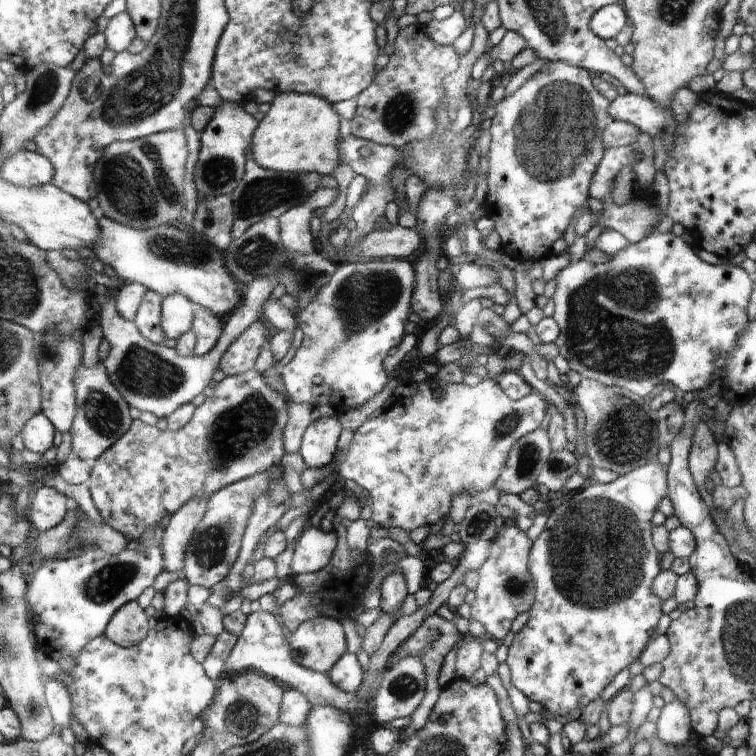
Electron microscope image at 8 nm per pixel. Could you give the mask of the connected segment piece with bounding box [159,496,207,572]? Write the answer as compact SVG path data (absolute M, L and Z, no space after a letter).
M206 496L180 509L168 522L159 547L163 551L163 560L168 572L183 572L184 556L188 550L194 529L206 512Z

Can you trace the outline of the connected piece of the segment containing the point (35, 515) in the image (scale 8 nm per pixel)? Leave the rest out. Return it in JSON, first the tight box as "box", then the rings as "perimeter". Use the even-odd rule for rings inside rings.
{"box":[27,487,67,530],"perimeter":[[[41,487],[37,490],[27,510],[27,516],[37,530],[58,527],[67,516],[67,497],[55,488]]]}

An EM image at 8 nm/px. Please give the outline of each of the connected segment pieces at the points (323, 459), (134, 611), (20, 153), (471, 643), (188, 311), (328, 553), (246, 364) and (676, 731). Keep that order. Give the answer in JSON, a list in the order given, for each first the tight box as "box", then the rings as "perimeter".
[{"box":[299,418,342,470],"perimeter":[[[315,418],[306,427],[299,450],[306,466],[316,470],[330,466],[340,434],[342,426],[338,418]]]},{"box":[106,600,148,648],"perimeter":[[[137,600],[124,604],[116,612],[111,622],[107,624],[106,635],[108,640],[115,641],[124,648],[134,647],[147,638],[148,618]]]},{"box":[1,148,55,187],"perimeter":[[[20,148],[6,160],[1,176],[18,186],[37,187],[50,183],[55,169],[47,156]]]},{"box":[455,634,484,680],"perimeter":[[[470,634],[463,635],[456,645],[455,678],[470,680],[472,674],[480,668],[484,656],[483,642]]]},{"box":[162,292,195,344],"perimeter":[[[180,292],[163,298],[162,325],[167,344],[172,344],[194,327],[195,314],[192,303]]]},{"box":[291,527,338,575],"perimeter":[[[311,527],[298,537],[294,549],[291,569],[294,575],[322,571],[334,557],[335,547],[338,546],[338,537],[332,530],[323,532],[319,527]]]},{"box":[220,318,264,376],"perimeter":[[[258,318],[228,346],[220,359],[220,370],[226,376],[242,375],[244,370],[250,370],[256,364],[264,340],[264,326]]]},{"box":[656,699,694,748],"perimeter":[[[678,699],[661,708],[656,726],[658,738],[669,748],[686,745],[694,732],[688,707]]]}]

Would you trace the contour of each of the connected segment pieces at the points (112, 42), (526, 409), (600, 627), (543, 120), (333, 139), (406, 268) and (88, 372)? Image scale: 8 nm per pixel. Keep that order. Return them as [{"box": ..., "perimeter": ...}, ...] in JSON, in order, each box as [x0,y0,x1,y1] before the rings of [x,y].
[{"box":[102,11,137,52],"perimeter":[[[126,11],[109,18],[103,24],[102,33],[107,47],[118,52],[126,52],[137,37],[134,23]]]},{"box":[338,377,546,532],"perimeter":[[[434,377],[419,383],[414,396],[396,397],[388,410],[355,430],[348,444],[338,474],[354,480],[372,498],[373,503],[366,511],[366,519],[371,525],[382,528],[398,526],[409,532],[423,526],[430,527],[446,518],[455,496],[468,494],[473,497],[490,484],[494,485],[516,440],[534,432],[546,412],[545,398],[535,390],[528,396],[512,400],[496,381],[484,378],[476,386],[443,382],[442,392],[436,396],[432,379]]]},{"box":[506,462,666,716],"perimeter":[[[648,462],[635,471],[622,474],[614,482],[600,483],[590,481],[582,490],[572,494],[568,500],[564,500],[557,508],[546,509],[547,520],[544,531],[536,538],[530,554],[530,569],[535,577],[535,604],[531,608],[530,619],[527,624],[514,636],[512,644],[509,646],[506,663],[508,664],[512,676],[512,684],[528,698],[534,702],[540,702],[543,708],[550,710],[556,716],[570,716],[575,710],[582,710],[588,702],[592,702],[606,686],[612,682],[612,678],[630,662],[639,660],[640,652],[646,648],[648,640],[656,636],[656,624],[658,618],[662,616],[662,600],[656,596],[654,580],[658,578],[656,574],[660,572],[660,560],[656,554],[656,547],[652,546],[654,531],[652,530],[652,516],[658,510],[660,500],[666,496],[666,470],[660,466],[659,462]]]},{"box":[483,61,610,264],"perimeter":[[[549,61],[514,94],[493,105],[496,115],[483,123],[491,134],[488,162],[488,192],[484,198],[486,215],[494,220],[493,228],[502,240],[502,258],[513,264],[540,261],[572,220],[580,202],[588,198],[590,180],[606,154],[603,132],[610,123],[610,102],[598,94],[590,74],[584,68],[562,61]]]},{"box":[252,92,340,174],"perimeter":[[[283,92],[275,94],[272,107],[259,122],[252,139],[252,159],[264,170],[285,174],[315,172],[332,174],[338,164],[340,116],[331,101],[314,94]]]},{"box":[279,258,417,408],"perimeter":[[[386,258],[338,263],[330,282],[322,286],[316,298],[295,315],[297,326],[303,332],[303,340],[292,360],[279,367],[288,404],[308,404],[314,408],[324,404],[333,407],[342,404],[344,408],[363,407],[372,398],[380,395],[388,382],[388,374],[384,372],[382,360],[386,358],[392,346],[396,348],[402,342],[402,336],[406,332],[404,322],[410,314],[408,302],[414,294],[417,282],[413,263],[413,260],[408,259]]]},{"box":[69,361,136,461],"perimeter":[[[103,361],[96,368],[86,368],[80,364],[74,372],[74,390],[76,414],[69,430],[72,454],[82,460],[95,461],[130,430],[136,416],[132,416],[132,405],[124,400],[122,393],[112,384]]]}]

